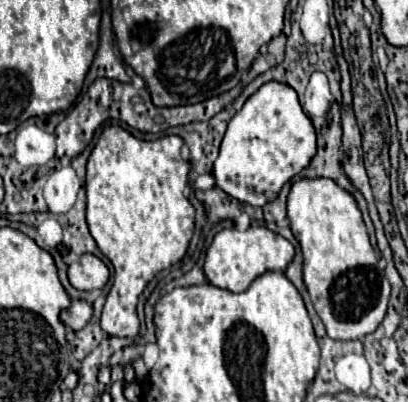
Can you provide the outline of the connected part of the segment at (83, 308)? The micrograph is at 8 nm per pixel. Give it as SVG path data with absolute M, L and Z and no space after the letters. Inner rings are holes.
M73 300L71 306L61 312L59 318L61 318L61 322L63 322L67 328L71 328L71 330L81 330L81 328L89 322L91 314L93 314L91 304L87 304L85 300Z

